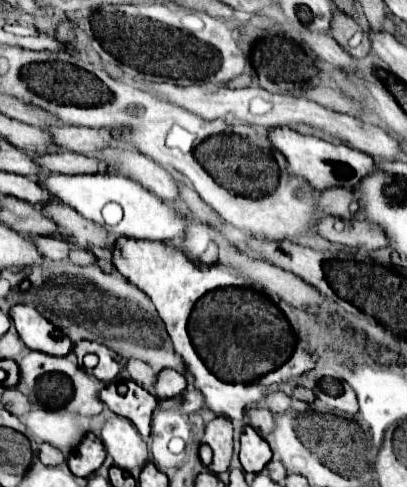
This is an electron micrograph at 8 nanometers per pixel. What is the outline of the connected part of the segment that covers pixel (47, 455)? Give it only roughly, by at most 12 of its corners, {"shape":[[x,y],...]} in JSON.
{"shape":[[50,443],[38,445],[44,465],[60,465],[66,457]]}

